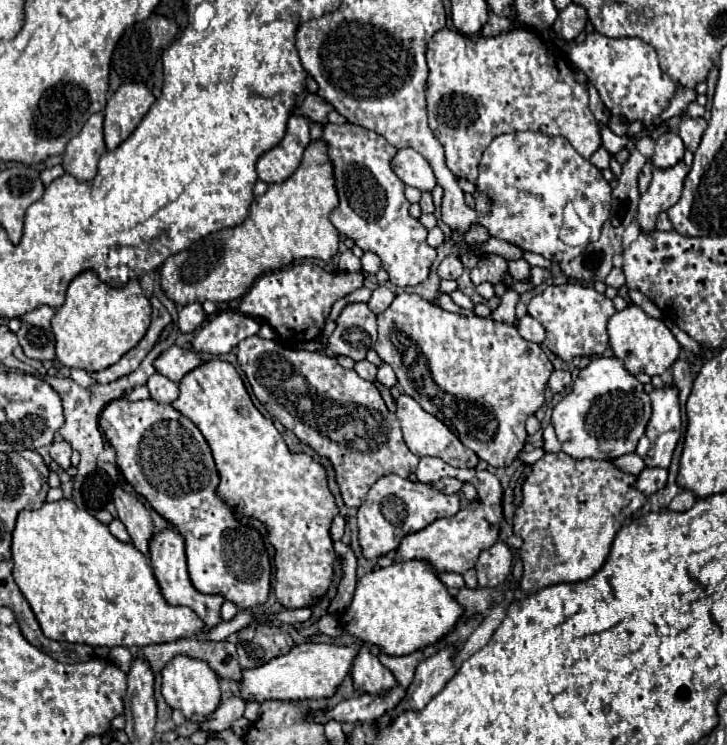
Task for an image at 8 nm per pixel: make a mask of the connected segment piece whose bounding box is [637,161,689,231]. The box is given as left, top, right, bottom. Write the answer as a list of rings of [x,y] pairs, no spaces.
[[[679,161],[675,167],[669,169],[659,169],[659,167],[653,169],[653,181],[647,193],[641,195],[639,213],[637,213],[637,221],[641,223],[643,231],[653,231],[657,215],[673,207],[673,203],[677,203],[687,173],[689,165],[685,161]]]

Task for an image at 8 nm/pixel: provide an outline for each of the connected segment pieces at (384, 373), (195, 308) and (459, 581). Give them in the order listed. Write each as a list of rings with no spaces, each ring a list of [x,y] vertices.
[[[381,365],[379,367],[379,373],[377,373],[377,381],[379,383],[383,383],[387,389],[391,389],[395,383],[397,383],[397,377],[395,377],[395,373],[393,373],[393,369],[389,367],[389,365]]]
[[[191,303],[191,305],[185,305],[179,313],[179,329],[181,333],[193,333],[195,329],[199,329],[203,325],[203,321],[207,319],[201,303]]]
[[[437,573],[437,577],[441,579],[441,583],[447,587],[447,589],[461,589],[465,583],[463,583],[463,577],[459,573]]]

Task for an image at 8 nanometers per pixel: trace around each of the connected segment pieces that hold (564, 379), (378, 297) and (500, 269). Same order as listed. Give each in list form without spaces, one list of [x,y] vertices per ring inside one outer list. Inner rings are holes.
[[[563,369],[553,371],[553,375],[551,375],[551,379],[549,379],[549,387],[551,387],[553,393],[563,391],[569,383],[571,383],[571,373],[569,373],[569,371],[563,371]]]
[[[379,285],[375,291],[373,291],[373,295],[371,295],[371,299],[369,299],[369,309],[375,313],[375,315],[379,315],[379,313],[383,313],[391,303],[393,303],[393,299],[395,299],[395,293],[391,291],[391,289],[387,289],[385,285]]]
[[[483,255],[479,263],[471,271],[473,285],[479,285],[483,281],[489,281],[493,285],[501,283],[501,275],[507,271],[507,261],[499,255]]]

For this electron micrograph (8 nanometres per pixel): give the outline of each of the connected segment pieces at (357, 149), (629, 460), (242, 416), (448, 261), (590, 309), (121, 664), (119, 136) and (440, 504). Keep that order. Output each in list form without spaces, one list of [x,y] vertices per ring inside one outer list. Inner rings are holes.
[[[325,123],[321,141],[327,143],[339,195],[339,205],[329,215],[333,227],[341,237],[359,243],[363,251],[377,253],[393,285],[413,287],[423,283],[431,273],[437,251],[427,245],[427,229],[421,221],[409,215],[411,203],[403,195],[405,183],[391,169],[391,159],[397,149],[375,131],[353,123]]]
[[[629,453],[629,455],[623,455],[621,459],[615,459],[613,461],[621,471],[625,471],[625,473],[633,473],[633,475],[639,475],[647,465],[645,465],[645,461],[637,455],[637,453]]]
[[[209,361],[201,367],[187,373],[179,383],[179,399],[173,407],[189,417],[203,437],[207,439],[217,471],[219,485],[217,495],[243,517],[259,519],[269,531],[269,543],[275,549],[275,595],[277,601],[287,609],[309,607],[319,597],[323,597],[331,585],[335,551],[329,535],[329,527],[333,517],[339,515],[339,507],[335,503],[333,493],[327,485],[327,469],[305,453],[291,453],[287,449],[285,439],[275,429],[273,421],[263,417],[259,409],[253,405],[239,373],[233,365],[225,361]]]
[[[449,255],[441,261],[437,273],[439,273],[441,279],[459,279],[461,273],[463,273],[463,263],[457,255]]]
[[[549,283],[541,293],[531,299],[531,303],[527,305],[527,313],[547,329],[547,337],[543,343],[549,347],[549,351],[563,361],[571,361],[573,357],[601,355],[607,349],[607,321],[617,311],[611,299],[607,299],[593,287],[585,287],[579,283]]]
[[[119,646],[110,649],[109,659],[123,672],[127,673],[132,665],[133,655],[129,648]]]
[[[123,83],[111,95],[103,111],[107,149],[121,145],[135,131],[153,103],[155,97],[143,83]]]
[[[399,475],[381,477],[367,493],[365,503],[357,511],[359,521],[359,545],[367,559],[375,559],[395,551],[405,535],[425,529],[429,523],[441,517],[453,517],[459,511],[457,495],[443,495],[431,489],[427,483],[401,479]]]

